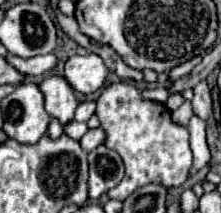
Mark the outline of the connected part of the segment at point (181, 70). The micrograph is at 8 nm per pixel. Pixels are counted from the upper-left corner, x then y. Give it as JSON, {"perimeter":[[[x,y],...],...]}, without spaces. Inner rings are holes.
{"perimeter":[[[193,57],[191,61],[187,61],[187,63],[183,63],[183,65],[177,65],[177,67],[173,67],[173,69],[169,71],[169,81],[177,81],[179,77],[189,75],[189,73],[191,73],[191,69],[193,69],[199,61],[201,61],[201,57]]]}

